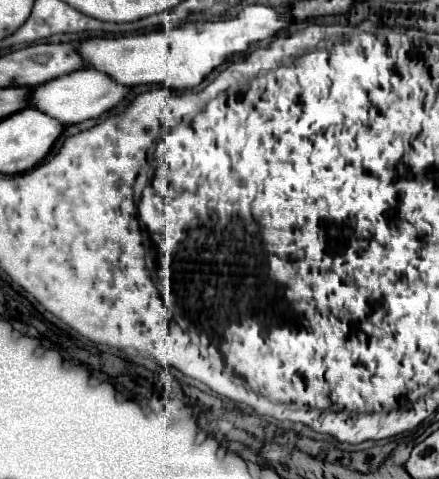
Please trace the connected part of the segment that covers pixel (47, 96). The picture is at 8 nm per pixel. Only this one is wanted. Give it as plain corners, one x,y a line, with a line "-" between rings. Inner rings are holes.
88,68
88,70
72,72
68,76
60,76
56,80
50,80
48,84
36,86
32,90
30,106
50,114
52,118
56,118
64,124
78,124
78,122
84,122
88,118
98,118
104,112
112,110
128,96
128,92
130,92
130,86
122,86
122,84
114,82
108,74

